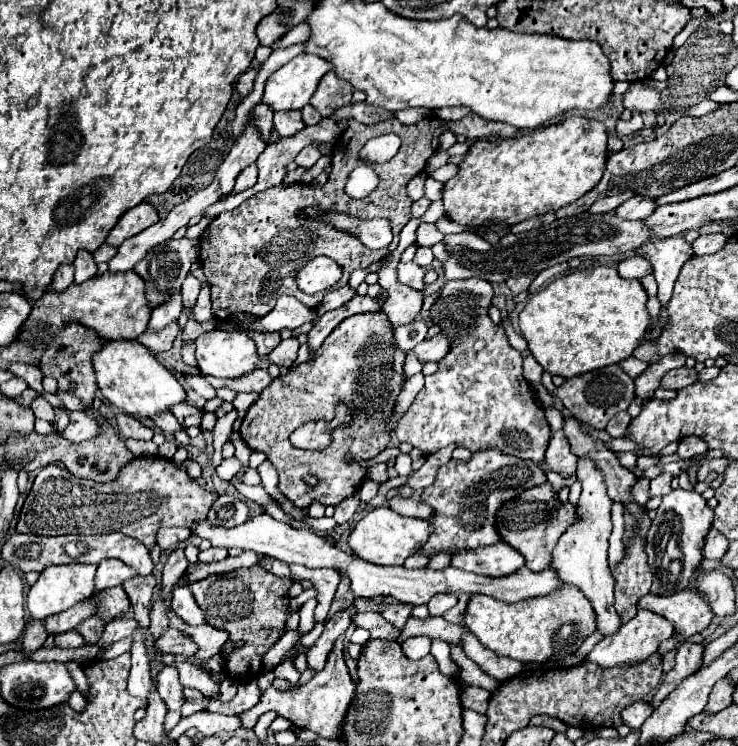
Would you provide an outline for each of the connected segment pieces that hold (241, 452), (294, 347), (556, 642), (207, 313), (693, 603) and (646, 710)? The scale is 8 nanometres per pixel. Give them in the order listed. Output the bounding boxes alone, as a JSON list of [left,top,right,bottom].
[[230,432,252,483],[262,338,300,368],[464,584,596,662],[194,282,214,322],[638,590,712,654],[622,700,654,730]]

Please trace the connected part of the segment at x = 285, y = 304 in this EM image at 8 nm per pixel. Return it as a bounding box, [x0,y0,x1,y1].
[240,296,316,332]

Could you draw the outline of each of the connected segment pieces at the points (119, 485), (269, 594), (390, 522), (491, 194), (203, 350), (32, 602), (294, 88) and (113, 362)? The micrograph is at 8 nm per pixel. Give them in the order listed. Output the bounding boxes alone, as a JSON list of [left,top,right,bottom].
[[16,456,214,548],[188,566,292,684],[348,506,432,566],[442,116,606,226],[196,330,260,378],[26,564,96,620],[262,54,330,110],[94,342,186,418]]

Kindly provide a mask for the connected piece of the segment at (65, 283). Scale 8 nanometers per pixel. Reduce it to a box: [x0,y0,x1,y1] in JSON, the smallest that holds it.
[52,264,74,292]

